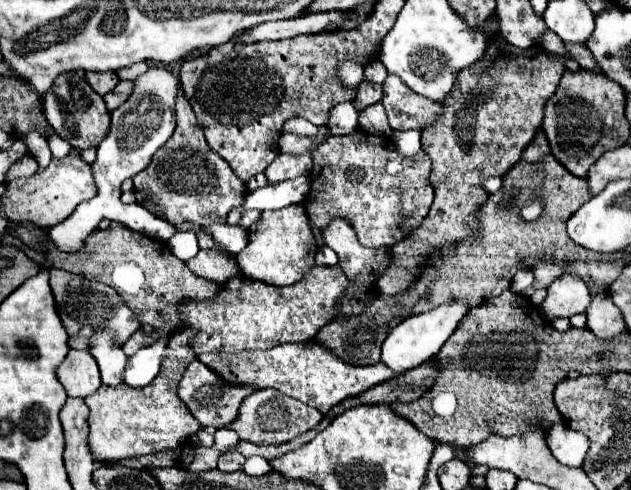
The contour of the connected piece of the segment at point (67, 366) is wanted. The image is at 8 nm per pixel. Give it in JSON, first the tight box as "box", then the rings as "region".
{"box":[57,351,101,397],"region":[[[69,351],[57,367],[57,379],[69,397],[87,397],[101,387],[97,363],[87,351]]]}

